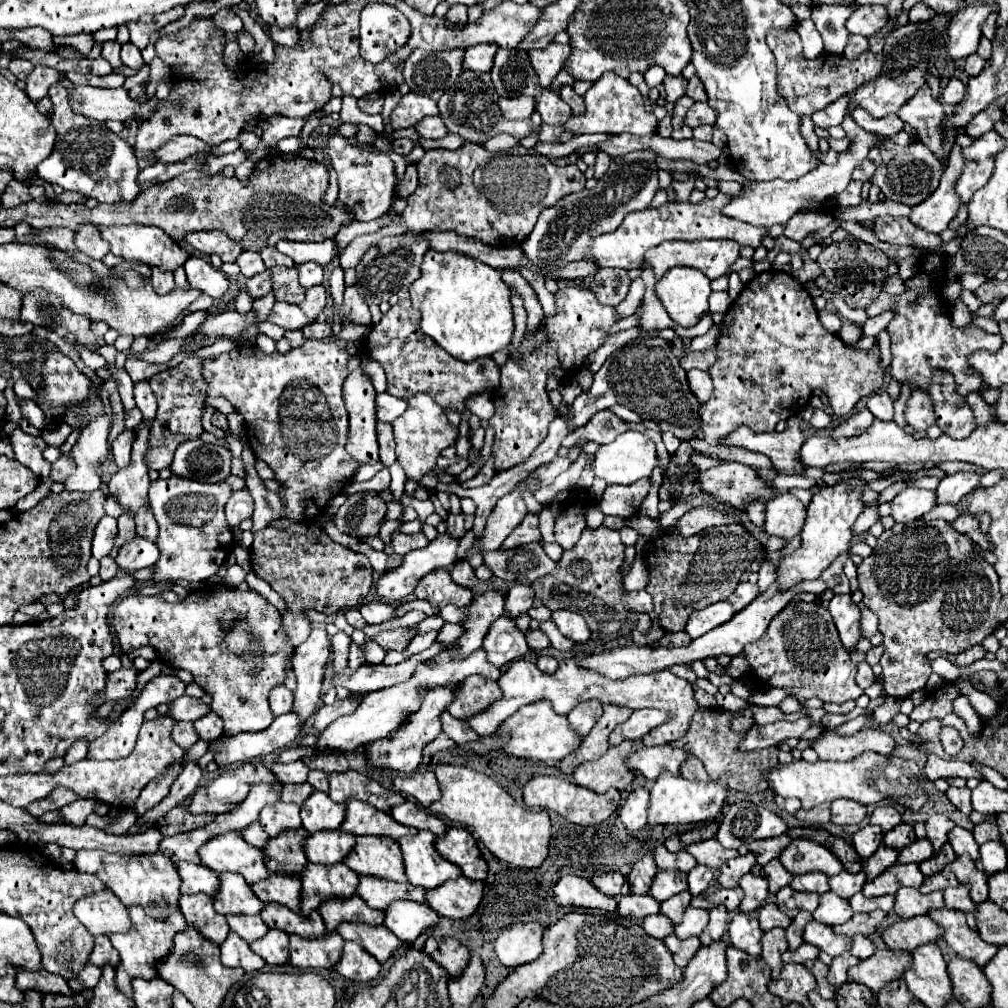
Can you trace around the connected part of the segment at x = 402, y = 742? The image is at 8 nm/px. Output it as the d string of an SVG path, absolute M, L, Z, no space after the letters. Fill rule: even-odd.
M458 684L448 686L448 690L434 690L434 694L428 694L426 702L422 702L422 710L418 710L418 714L412 714L408 724L404 724L398 732L394 732L392 738L384 738L384 740L366 744L364 750L366 750L366 756L368 756L368 764L376 766L376 768L390 768L390 770L406 772L406 774L414 772L416 766L422 762L422 748L442 732L438 714L442 714L444 708L446 708L446 702L450 698L454 698L454 688L456 686Z

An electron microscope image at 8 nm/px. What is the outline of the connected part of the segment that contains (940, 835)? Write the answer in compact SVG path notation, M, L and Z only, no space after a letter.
M932 814L924 826L926 826L926 838L932 842L934 850L938 852L944 846L948 832L954 828L954 822L946 814Z

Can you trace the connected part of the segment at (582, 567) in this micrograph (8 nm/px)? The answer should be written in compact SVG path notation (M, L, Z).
M600 526L596 530L592 528L584 528L578 544L570 550L564 550L562 558L556 562L556 568L546 574L544 578L540 578L538 582L534 582L534 590L536 596L544 602L544 606L548 606L550 610L570 610L576 614L582 614L586 618L586 624L590 626L590 630L594 632L602 632L602 634L616 634L620 632L620 628L626 624L628 616L632 612L652 612L654 610L654 602L652 596L648 592L626 592L624 596L620 596L622 592L622 578L620 578L620 566L624 562L624 544L620 540L620 532L618 530L610 530L606 526Z

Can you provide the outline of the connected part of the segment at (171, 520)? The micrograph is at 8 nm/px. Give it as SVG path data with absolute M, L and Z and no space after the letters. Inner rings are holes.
M158 478L150 486L150 508L160 526L156 546L160 550L158 562L152 566L152 582L166 584L176 580L204 582L218 574L220 566L234 550L234 534L224 516L224 504L232 496L232 488L226 482L186 482L186 478L168 480Z

